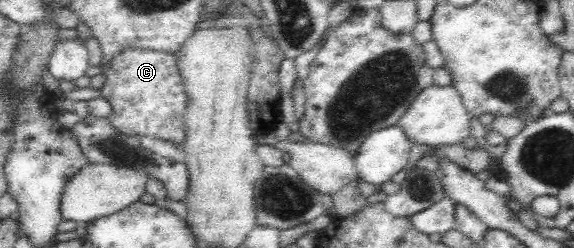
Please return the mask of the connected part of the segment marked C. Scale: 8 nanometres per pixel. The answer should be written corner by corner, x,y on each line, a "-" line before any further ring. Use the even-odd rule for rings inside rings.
125,48
111,59
108,67
103,67
105,84
101,87
101,96
111,103
112,111
108,121
120,133
137,136
152,136
165,139
177,145
183,145
183,113
187,107
187,95
183,91
183,79
175,55
159,50
141,50
141,48

